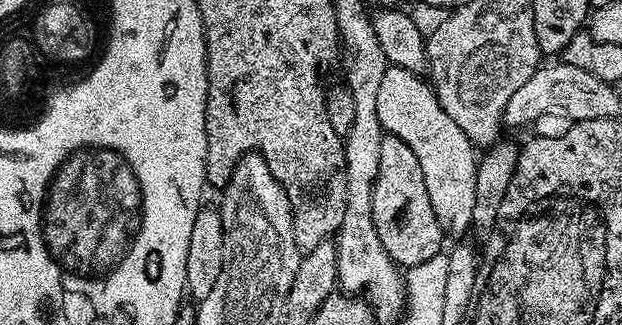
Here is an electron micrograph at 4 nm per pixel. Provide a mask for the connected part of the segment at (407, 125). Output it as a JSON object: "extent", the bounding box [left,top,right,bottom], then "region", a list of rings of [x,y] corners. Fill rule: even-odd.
{"extent":[375,64,479,234],"region":[[[390,64],[383,71],[383,80],[379,83],[379,100],[375,107],[379,107],[379,123],[386,134],[403,139],[403,143],[415,151],[415,159],[419,159],[419,167],[423,167],[423,183],[427,183],[427,195],[431,195],[431,211],[435,211],[439,227],[442,231],[449,232],[450,229],[453,233],[468,234],[475,211],[475,175],[479,153],[463,127],[459,127],[459,123],[455,123],[455,119],[443,111],[432,84],[416,72]]]}

